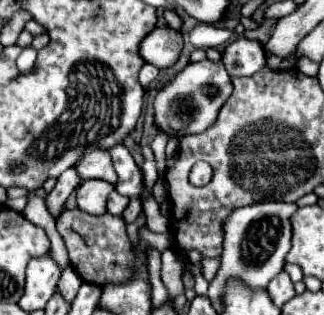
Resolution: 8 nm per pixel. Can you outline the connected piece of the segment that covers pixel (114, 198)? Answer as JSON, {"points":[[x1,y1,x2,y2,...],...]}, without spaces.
{"points":[[112,191,108,195,108,201,106,201,106,211,112,213,112,215,122,215,122,211,126,209,126,205,128,205,128,199,124,195]]}

